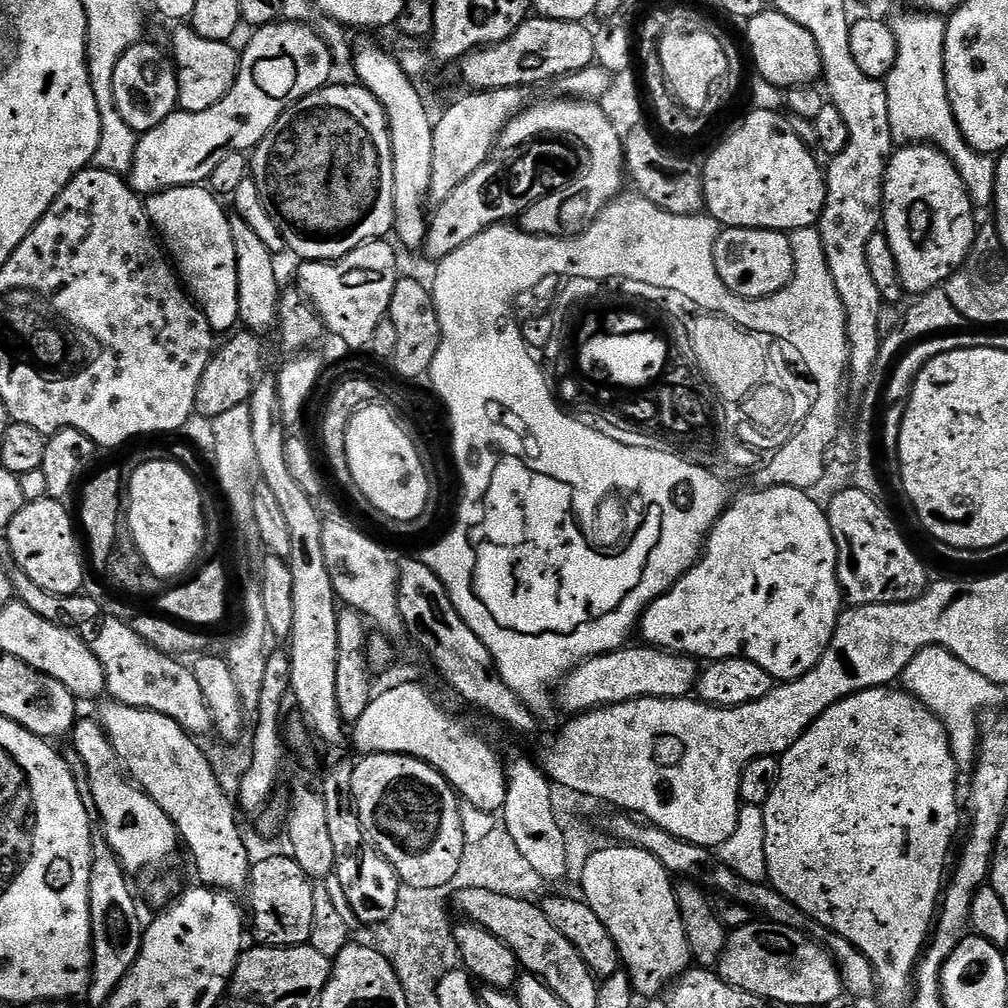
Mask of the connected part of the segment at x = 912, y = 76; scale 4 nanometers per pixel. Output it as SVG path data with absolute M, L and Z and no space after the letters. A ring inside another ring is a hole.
M936 14L916 15L920 16L900 16L890 24L898 42L898 58L883 82L892 139L900 146L931 144L933 148L940 149L946 158L950 158L954 170L958 170L973 205L977 209L987 209L994 198L996 160L987 152L974 150L974 146L966 142L952 113L944 73L944 47L948 25Z

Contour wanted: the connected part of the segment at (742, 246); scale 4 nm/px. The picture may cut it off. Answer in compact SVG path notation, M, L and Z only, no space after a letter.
M724 228L715 237L712 257L718 278L735 296L747 300L760 300L773 292L781 292L795 271L789 233L775 232L769 228Z

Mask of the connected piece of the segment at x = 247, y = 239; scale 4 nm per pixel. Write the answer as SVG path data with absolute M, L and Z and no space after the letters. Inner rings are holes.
M229 215L228 221L234 242L234 254L238 258L239 323L253 334L265 334L275 324L277 327L280 320L282 287L280 288L280 280L276 277L277 257L270 250L266 250L262 238L258 238L258 234L254 234L254 230L250 230L250 226L246 226L240 216Z

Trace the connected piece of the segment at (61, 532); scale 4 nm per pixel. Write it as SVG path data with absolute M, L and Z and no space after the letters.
M41 502L39 504L25 503L22 510L18 510L17 516L14 517L14 522L10 522L10 526L6 529L6 536L8 536L8 548L12 551L12 556L16 561L14 561L15 567L21 568L26 574L26 578L31 578L34 582L38 582L38 586L42 586L42 590L50 590L50 594L66 594L71 596L73 594L79 593L80 588L80 548L82 552L82 544L72 537L72 524L74 528L74 516L68 512L64 512L65 505L60 502Z

